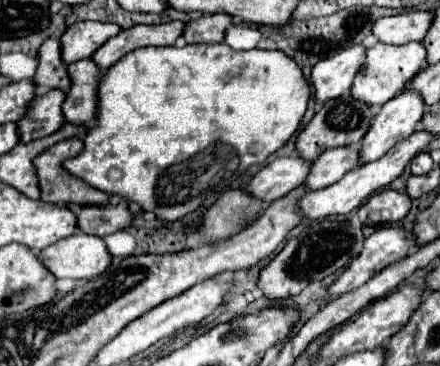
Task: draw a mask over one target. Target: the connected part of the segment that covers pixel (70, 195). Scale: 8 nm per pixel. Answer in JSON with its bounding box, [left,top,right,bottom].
[33,138,109,204]

